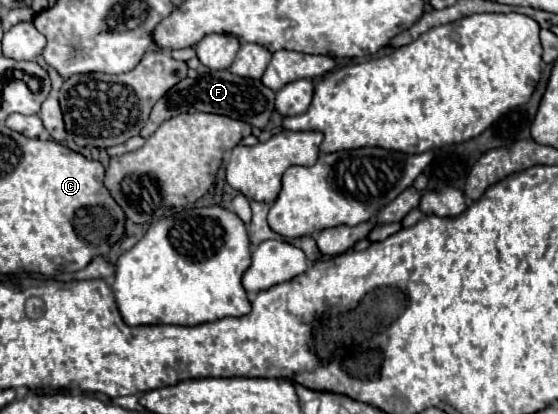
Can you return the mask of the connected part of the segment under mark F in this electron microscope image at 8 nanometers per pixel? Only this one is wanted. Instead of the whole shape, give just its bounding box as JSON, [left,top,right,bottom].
[140,71,276,137]

